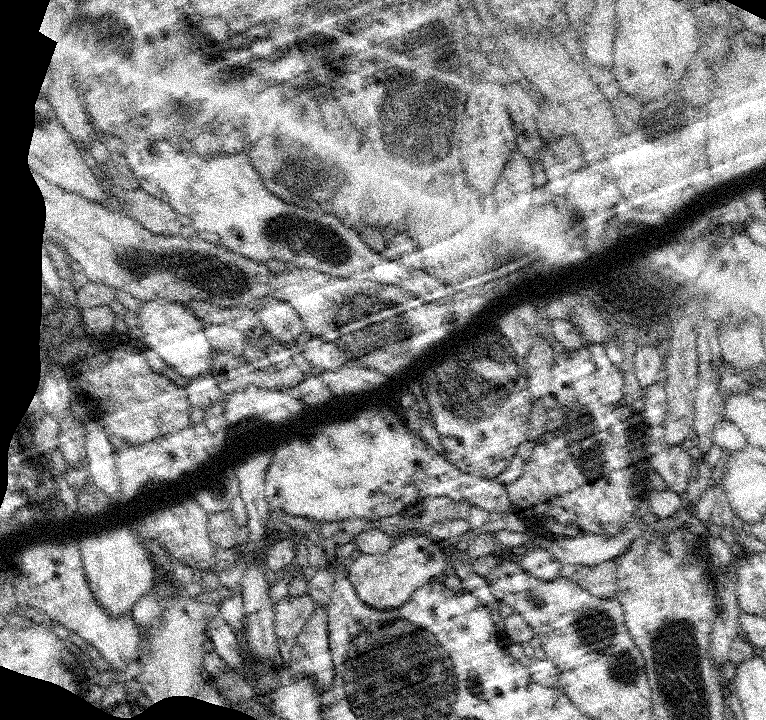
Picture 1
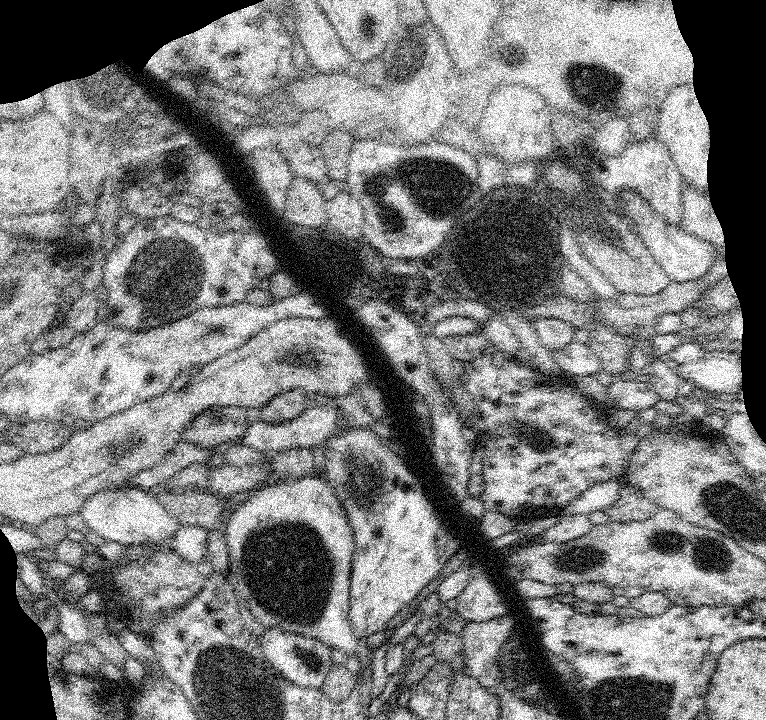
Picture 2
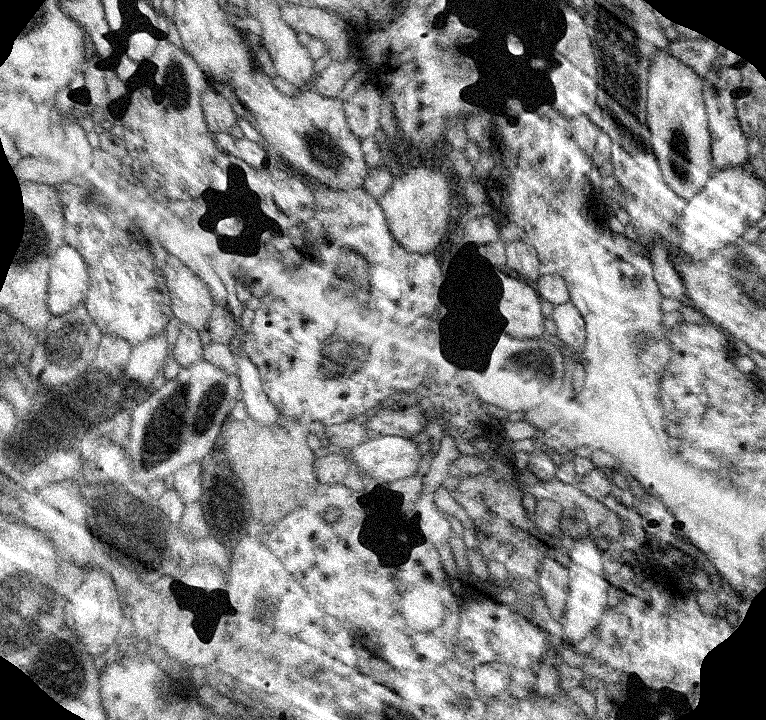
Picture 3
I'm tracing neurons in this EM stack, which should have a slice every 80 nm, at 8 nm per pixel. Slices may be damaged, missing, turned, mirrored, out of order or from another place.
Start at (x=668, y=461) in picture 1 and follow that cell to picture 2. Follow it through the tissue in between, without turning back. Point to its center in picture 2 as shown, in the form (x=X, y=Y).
(x=630, y=394)

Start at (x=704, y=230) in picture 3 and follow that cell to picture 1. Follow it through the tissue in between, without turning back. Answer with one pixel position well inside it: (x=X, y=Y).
(x=118, y=564)

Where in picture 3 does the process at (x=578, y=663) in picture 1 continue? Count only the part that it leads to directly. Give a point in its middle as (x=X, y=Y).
(x=309, y=134)

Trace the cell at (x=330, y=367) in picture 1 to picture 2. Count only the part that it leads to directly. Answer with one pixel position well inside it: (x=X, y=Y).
(x=286, y=405)

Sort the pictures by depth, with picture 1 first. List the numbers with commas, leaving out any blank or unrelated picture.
1, 2, 3

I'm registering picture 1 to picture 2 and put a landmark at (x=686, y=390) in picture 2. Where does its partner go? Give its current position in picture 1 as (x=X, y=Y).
(x=713, y=489)

